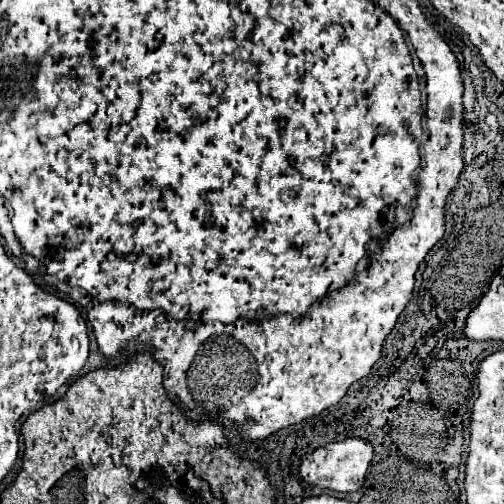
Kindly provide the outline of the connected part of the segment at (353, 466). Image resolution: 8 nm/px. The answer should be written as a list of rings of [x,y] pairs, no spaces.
[[[348,438],[344,442],[332,442],[314,452],[302,456],[300,462],[300,476],[308,484],[316,484],[334,492],[356,492],[364,484],[366,470],[372,460],[372,446],[362,438]]]

